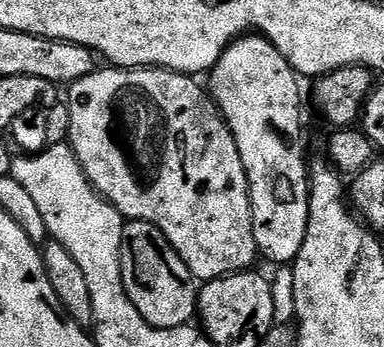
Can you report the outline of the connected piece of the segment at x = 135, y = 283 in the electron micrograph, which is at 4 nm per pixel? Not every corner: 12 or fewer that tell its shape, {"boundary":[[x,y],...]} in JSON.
{"boundary":[[126,221],[123,288],[160,330],[188,326],[198,279],[154,222]]}

